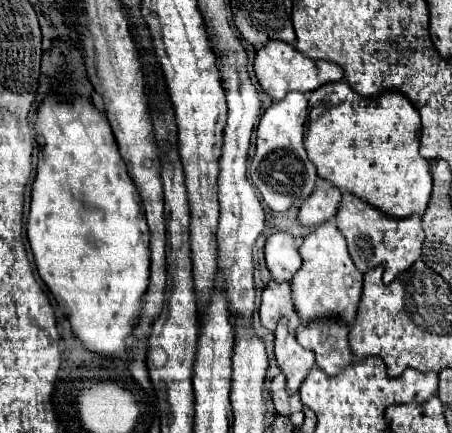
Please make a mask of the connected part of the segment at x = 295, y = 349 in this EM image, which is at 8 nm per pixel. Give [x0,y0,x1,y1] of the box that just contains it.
[273,320,315,394]

